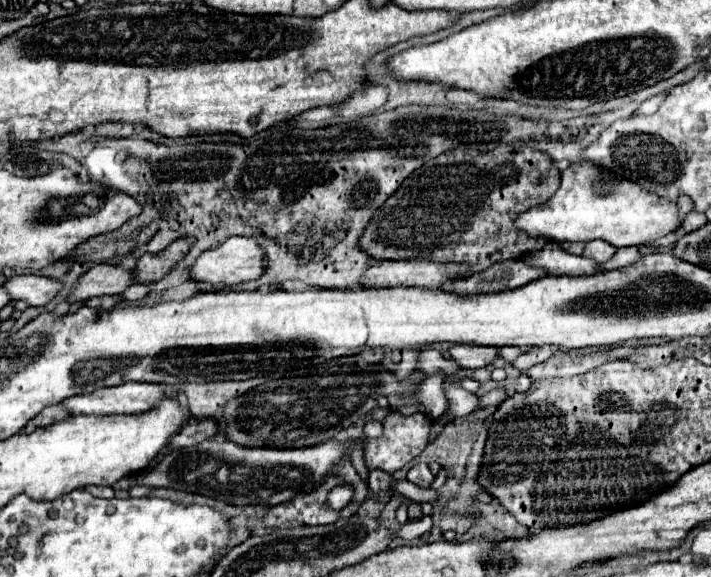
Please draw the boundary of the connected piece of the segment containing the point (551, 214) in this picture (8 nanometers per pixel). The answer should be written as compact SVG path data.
M570 164L562 172L562 184L558 192L544 202L544 206L520 212L514 220L516 232L524 232L534 238L548 238L552 242L590 242L604 240L616 248L642 246L668 232L678 230L678 208L668 200L658 200L650 192L642 192L636 184L602 172L602 168L590 168L590 164Z

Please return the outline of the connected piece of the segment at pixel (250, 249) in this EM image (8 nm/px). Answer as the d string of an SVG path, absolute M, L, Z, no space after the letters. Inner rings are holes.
M234 236L228 238L226 242L222 242L216 248L210 248L206 252L202 252L196 262L190 266L188 276L194 282L204 282L204 284L238 284L238 282L246 282L246 280L256 280L260 278L260 274L264 272L264 252L258 246L258 242L254 238L242 238L242 236Z

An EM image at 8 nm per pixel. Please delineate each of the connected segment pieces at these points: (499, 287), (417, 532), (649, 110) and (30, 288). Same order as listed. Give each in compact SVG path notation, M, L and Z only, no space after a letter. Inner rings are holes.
M506 260L506 262L494 264L466 280L456 280L448 288L448 292L458 294L458 296L498 294L498 292L506 292L506 290L516 290L538 278L542 278L542 272L538 272L538 268L526 268L526 264Z
M424 516L424 518L420 518L420 520L408 520L404 526L400 526L398 536L402 536L404 540L420 538L422 534L430 532L430 526L432 526L432 522L430 522L428 516Z
M658 94L645 100L636 111L636 114L650 115L655 113L662 104L662 100L664 101L665 97L666 94Z
M14 274L4 284L12 300L24 300L30 306L48 304L60 290L60 282L36 274Z

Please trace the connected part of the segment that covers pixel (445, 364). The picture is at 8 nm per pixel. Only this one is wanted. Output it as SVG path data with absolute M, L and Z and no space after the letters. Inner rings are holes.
M426 348L424 352L420 352L416 368L426 374L444 374L444 376L456 376L464 370L456 360L444 358L442 354L438 354L438 350L432 350L432 348Z

